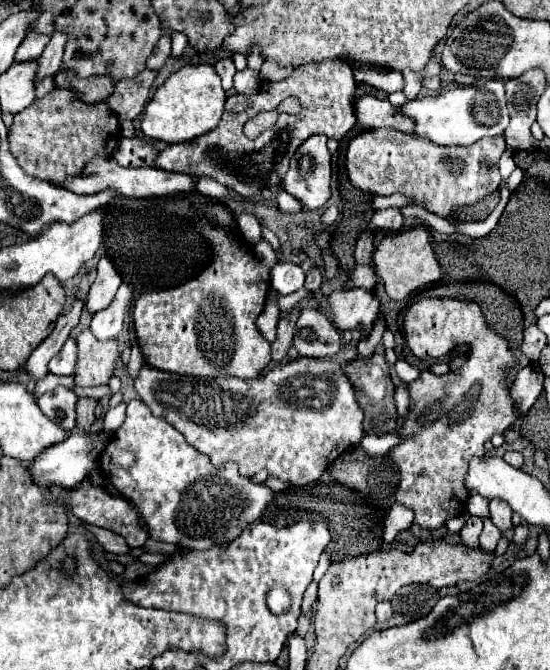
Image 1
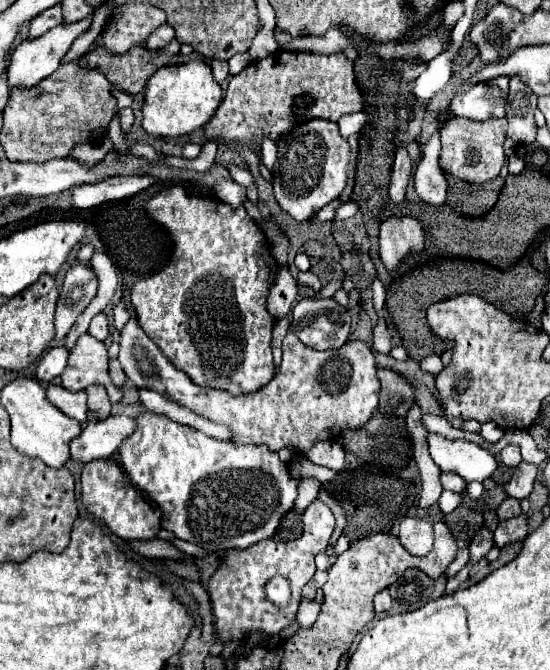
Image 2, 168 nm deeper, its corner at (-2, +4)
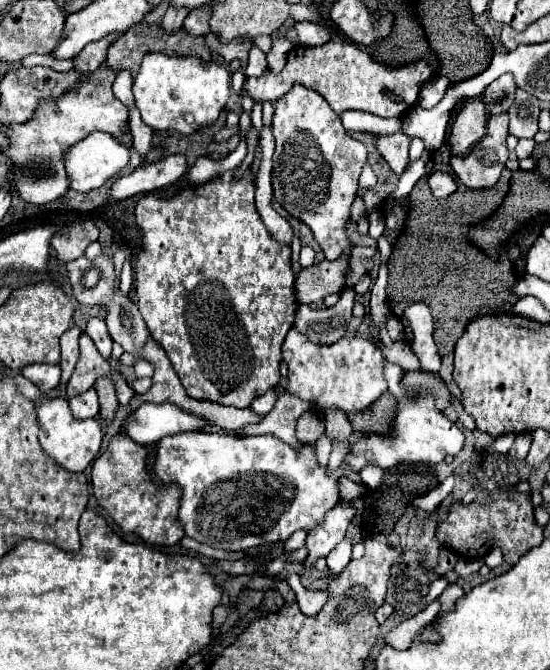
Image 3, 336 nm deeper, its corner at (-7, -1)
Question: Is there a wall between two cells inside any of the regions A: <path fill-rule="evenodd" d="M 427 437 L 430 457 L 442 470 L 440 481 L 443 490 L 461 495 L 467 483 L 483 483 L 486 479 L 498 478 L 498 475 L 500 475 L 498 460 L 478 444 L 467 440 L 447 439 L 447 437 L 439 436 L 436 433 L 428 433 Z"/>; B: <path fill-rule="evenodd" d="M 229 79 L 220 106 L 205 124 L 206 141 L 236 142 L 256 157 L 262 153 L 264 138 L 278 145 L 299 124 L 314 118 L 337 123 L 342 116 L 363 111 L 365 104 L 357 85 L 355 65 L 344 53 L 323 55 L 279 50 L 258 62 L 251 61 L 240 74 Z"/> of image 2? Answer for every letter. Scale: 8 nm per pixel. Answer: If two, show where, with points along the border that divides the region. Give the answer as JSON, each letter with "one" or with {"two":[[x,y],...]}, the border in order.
{"A":{"two":[[442,472],[453,471],[466,483]]},"B":"one"}

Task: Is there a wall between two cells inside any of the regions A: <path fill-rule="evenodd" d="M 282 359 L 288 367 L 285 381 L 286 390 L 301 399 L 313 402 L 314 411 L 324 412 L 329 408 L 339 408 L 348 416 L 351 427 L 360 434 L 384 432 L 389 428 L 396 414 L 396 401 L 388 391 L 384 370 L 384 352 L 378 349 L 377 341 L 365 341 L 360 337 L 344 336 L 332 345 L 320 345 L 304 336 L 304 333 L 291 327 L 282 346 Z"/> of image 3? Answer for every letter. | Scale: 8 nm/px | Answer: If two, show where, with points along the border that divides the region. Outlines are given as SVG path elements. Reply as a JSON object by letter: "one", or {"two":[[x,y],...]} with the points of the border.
{"A":{"two":[[387,390],[370,407],[362,411],[353,412],[348,416]]}}

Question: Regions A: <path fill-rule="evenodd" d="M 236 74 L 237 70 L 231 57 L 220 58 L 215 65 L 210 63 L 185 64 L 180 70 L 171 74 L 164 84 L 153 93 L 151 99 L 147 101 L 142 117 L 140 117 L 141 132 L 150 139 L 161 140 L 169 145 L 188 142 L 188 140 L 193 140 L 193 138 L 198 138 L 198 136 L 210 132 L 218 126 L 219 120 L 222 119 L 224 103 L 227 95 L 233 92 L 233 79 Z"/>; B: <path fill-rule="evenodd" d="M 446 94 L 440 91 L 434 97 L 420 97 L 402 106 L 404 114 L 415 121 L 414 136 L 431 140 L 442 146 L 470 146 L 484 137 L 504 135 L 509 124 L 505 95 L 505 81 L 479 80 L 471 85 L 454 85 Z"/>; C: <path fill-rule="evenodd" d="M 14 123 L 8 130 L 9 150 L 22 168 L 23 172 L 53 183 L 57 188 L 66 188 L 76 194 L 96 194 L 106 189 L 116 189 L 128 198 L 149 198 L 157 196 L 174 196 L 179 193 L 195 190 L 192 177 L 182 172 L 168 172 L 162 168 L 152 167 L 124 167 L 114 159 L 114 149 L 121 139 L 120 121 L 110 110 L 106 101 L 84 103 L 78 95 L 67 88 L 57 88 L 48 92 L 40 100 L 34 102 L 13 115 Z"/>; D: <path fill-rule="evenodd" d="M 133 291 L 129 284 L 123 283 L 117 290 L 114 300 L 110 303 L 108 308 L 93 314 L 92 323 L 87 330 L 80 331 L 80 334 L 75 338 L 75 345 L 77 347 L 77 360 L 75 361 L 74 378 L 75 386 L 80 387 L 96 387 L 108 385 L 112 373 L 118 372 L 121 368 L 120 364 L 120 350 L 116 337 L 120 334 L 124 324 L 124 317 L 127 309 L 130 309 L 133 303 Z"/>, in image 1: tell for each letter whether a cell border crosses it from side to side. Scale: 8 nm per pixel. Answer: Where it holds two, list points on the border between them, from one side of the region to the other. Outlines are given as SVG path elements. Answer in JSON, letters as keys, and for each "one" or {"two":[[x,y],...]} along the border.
{"A":{"two":[[215,65],[214,68],[220,80],[220,85],[228,93]]},"B":"one","C":{"two":[[112,157],[94,155],[75,175],[68,175],[64,179],[52,182]]},"D":{"two":[[89,329],[98,339],[115,339]]}}

